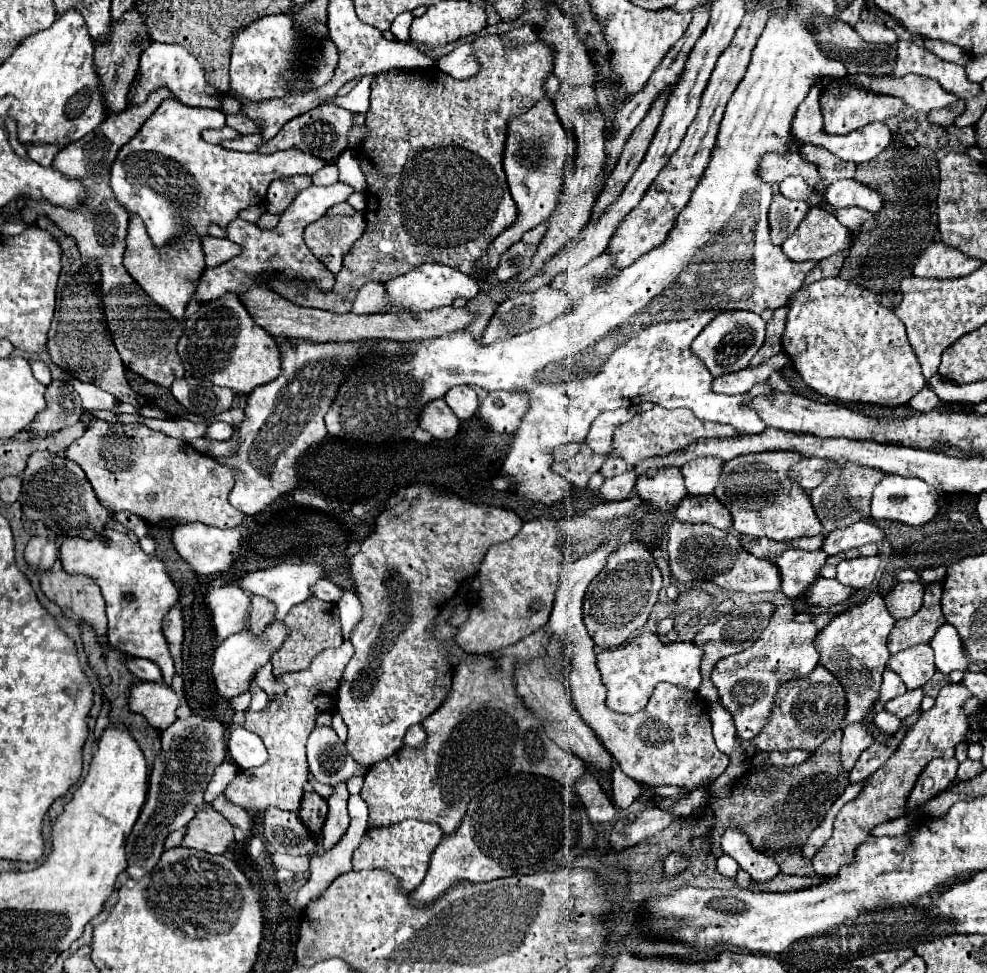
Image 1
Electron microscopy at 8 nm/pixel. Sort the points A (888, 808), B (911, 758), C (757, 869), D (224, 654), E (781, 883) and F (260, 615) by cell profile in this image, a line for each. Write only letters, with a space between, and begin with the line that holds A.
A B
C
D
E
F

